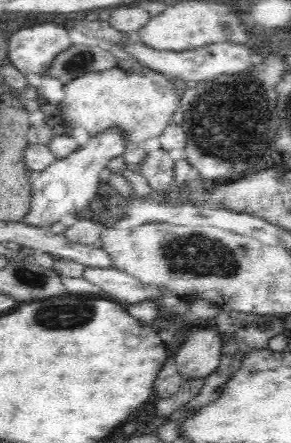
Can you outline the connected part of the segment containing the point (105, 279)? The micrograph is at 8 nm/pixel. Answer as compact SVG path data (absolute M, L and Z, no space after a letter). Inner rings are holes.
M85 266L81 277L93 284L101 296L107 294L107 298L117 300L117 302L125 300L129 304L135 304L135 302L149 300L147 292L145 292L145 286L137 277L119 272L113 267L93 268Z

